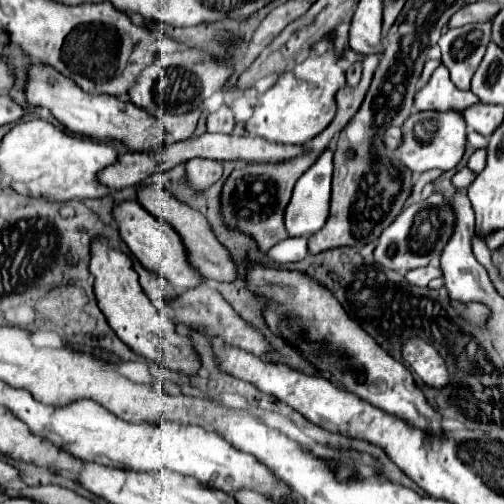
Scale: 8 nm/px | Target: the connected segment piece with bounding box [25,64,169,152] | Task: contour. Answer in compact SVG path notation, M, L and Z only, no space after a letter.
M29 64L27 66L27 86L25 86L25 98L29 106L35 108L47 108L51 110L51 114L71 132L75 134L85 134L85 136L93 136L93 138L117 138L121 142L125 142L131 150L157 150L161 148L167 140L169 134L163 130L163 124L147 114L143 108L135 106L133 102L125 102L117 96L109 96L109 94L91 94L81 90L81 86L75 86L75 82L71 82L71 78L57 74L55 68L51 68L49 64L37 66L37 64Z

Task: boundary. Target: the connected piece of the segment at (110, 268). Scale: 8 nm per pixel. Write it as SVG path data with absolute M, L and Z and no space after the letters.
M97 236L91 242L91 264L89 272L95 276L95 296L99 302L101 312L105 314L109 326L115 334L139 356L161 364L167 370L175 370L187 376L197 374L201 368L199 356L193 350L191 338L177 334L175 324L159 314L147 294L141 290L137 280L137 272L133 270L131 258L123 254L119 248L113 248L107 236Z

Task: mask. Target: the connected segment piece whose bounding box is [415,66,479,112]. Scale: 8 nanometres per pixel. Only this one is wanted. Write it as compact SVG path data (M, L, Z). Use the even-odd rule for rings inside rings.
M439 66L429 84L415 94L415 104L419 110L465 110L473 104L477 104L479 98L471 90L459 90L453 86L449 70L445 66Z

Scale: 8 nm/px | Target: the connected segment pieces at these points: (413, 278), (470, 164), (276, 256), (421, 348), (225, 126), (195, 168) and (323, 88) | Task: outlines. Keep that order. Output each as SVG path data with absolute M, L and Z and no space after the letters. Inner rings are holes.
M435 266L415 268L415 270L411 270L411 272L405 274L407 282L411 282L411 284L415 284L415 286L427 286L429 280L433 280L433 278L437 278L437 276L441 276L441 270L435 268Z
M483 148L475 150L475 152L471 154L471 158L467 160L467 168L469 168L473 174L479 174L479 172L483 170L483 166L485 166L485 156L487 156L487 152L485 152Z
M307 236L301 238L285 238L283 242L277 242L269 252L269 260L277 264L289 264L299 262L307 256Z
M413 338L403 342L403 358L427 386L443 388L449 382L443 358L427 342L413 342Z
M221 106L217 112L211 112L207 118L207 132L231 134L235 128L235 118L229 106Z
M193 158L185 164L185 182L195 190L207 190L223 176L223 166L217 160L205 160L205 158Z
M325 52L321 56L311 54L307 60L297 64L293 70L285 72L273 88L269 88L255 104L253 116L247 120L245 128L251 136L263 136L269 142L281 144L305 144L323 132L335 116L337 104L335 94L345 86L345 72L337 66L339 56L335 52Z

